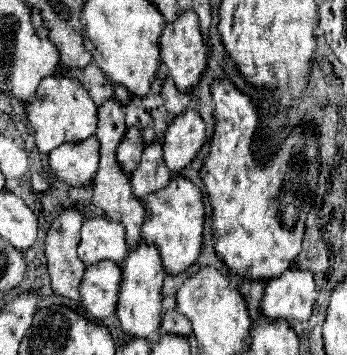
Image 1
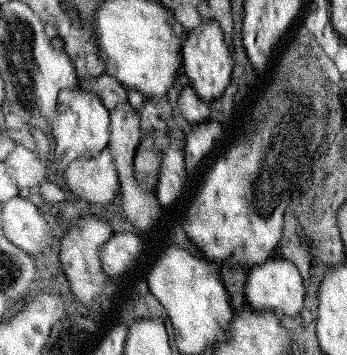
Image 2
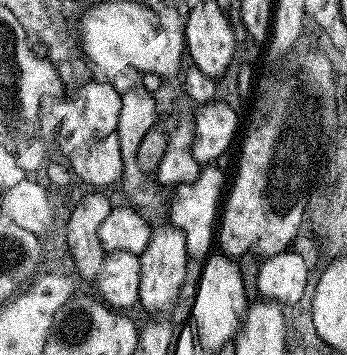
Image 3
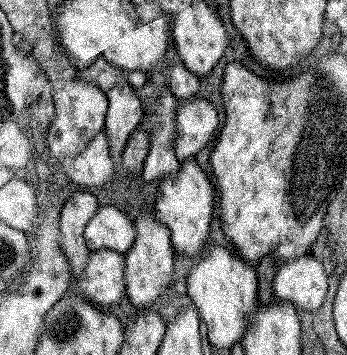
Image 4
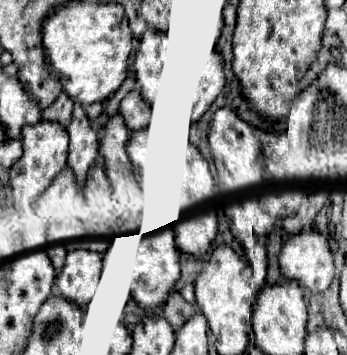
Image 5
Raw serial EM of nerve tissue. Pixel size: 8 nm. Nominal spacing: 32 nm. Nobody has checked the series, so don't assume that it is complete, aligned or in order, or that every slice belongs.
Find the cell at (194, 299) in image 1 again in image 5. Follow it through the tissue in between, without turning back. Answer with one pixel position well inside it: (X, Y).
(232, 296)

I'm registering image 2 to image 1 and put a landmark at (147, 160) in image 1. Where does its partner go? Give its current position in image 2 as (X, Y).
(170, 172)

